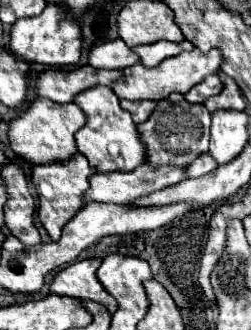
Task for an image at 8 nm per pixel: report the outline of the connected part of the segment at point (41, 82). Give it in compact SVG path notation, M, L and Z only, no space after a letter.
M93 66L73 68L73 70L45 70L37 80L37 94L49 98L57 104L73 102L73 98L95 86L113 88L121 80L119 70L99 70Z

